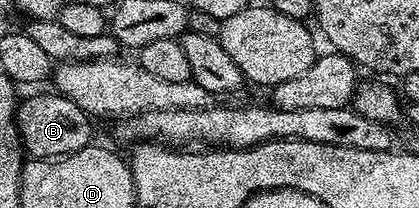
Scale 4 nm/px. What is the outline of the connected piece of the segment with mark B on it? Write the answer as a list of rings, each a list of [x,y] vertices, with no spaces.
[[[55,91],[36,93],[33,97],[26,98],[25,101],[23,98],[16,106],[16,126],[20,132],[20,143],[25,154],[32,159],[37,157],[69,157],[71,153],[80,153],[82,147],[93,144],[91,123],[93,124],[89,114],[84,113],[82,107],[78,107],[78,103],[60,96]]]

